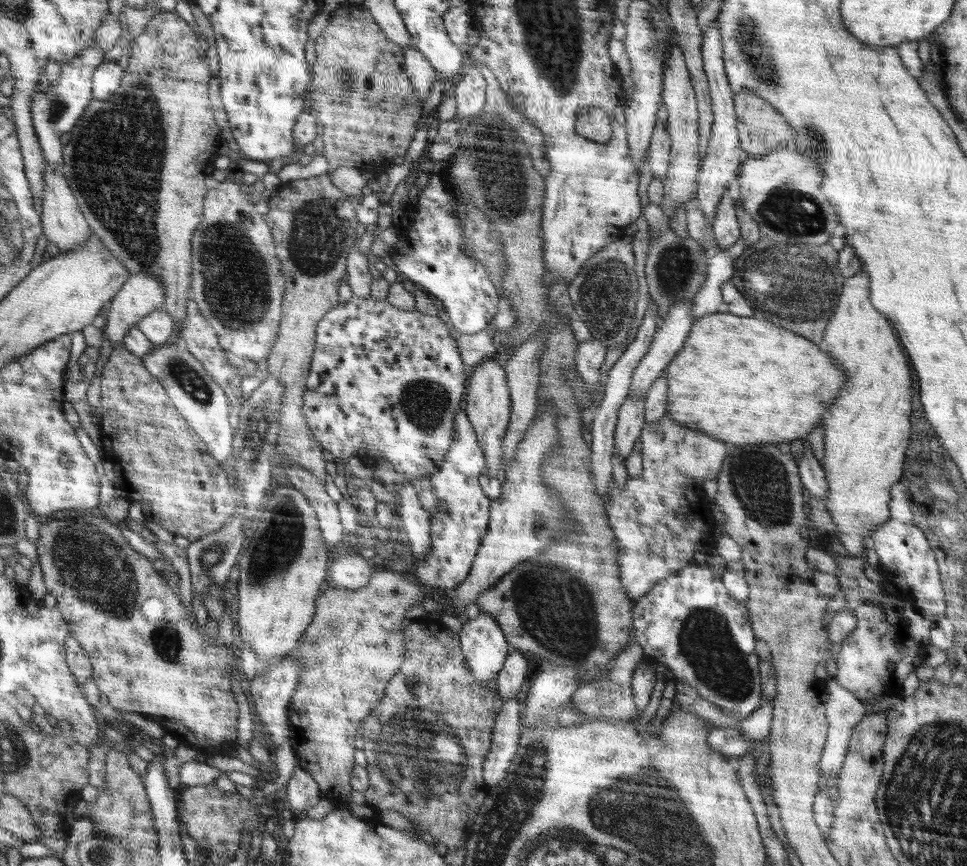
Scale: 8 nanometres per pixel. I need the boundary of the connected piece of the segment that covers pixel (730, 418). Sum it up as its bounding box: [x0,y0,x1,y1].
[663,309,846,445]

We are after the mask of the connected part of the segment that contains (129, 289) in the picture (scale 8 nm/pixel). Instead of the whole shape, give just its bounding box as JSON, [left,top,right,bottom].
[106,273,166,350]

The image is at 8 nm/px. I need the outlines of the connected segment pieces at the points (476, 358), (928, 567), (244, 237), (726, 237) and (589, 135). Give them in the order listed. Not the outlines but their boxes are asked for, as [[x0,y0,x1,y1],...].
[[452,330,497,374],[870,518,946,624],[193,181,284,363],[713,190,740,251],[576,107,612,143]]

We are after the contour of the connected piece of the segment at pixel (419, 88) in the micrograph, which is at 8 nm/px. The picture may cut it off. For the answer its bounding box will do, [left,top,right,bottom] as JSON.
[404,45,437,102]

